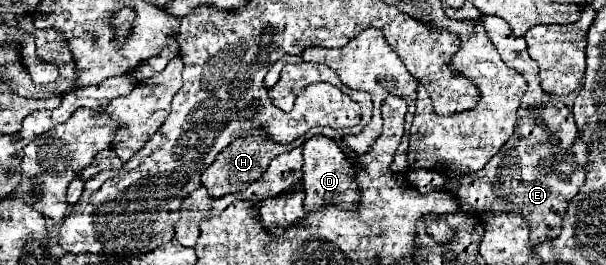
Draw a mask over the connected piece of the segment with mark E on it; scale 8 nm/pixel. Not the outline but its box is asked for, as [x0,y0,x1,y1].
[446,16,586,244]

